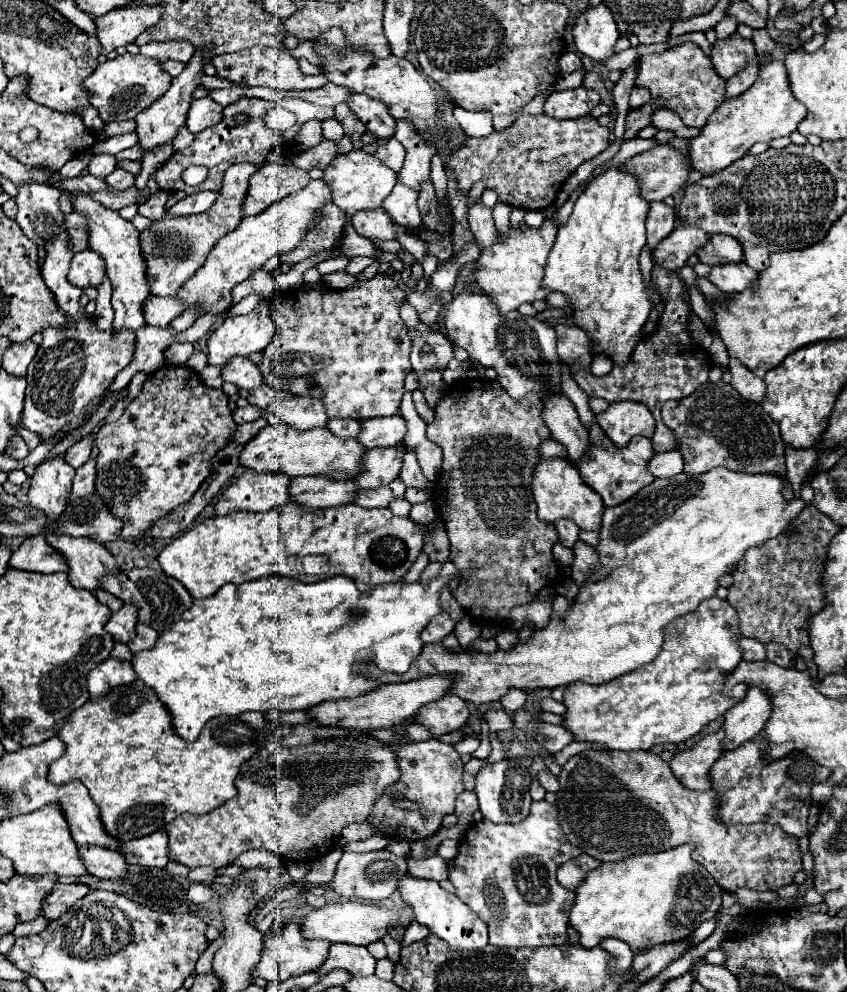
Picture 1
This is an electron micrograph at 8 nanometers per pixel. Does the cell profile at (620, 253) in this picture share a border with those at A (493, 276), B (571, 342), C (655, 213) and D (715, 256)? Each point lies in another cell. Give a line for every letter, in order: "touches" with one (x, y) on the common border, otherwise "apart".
A: touches (546, 261)
B: touches (586, 335)
C: touches (645, 222)
D: apart

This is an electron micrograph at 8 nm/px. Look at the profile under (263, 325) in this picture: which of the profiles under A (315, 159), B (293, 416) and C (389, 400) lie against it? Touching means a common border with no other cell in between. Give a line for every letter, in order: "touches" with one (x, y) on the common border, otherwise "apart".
A: apart
B: apart
C: touches (275, 326)

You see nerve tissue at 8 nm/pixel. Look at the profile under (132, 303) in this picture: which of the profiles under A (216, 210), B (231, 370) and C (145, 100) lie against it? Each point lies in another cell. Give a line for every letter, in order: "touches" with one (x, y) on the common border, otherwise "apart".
A: touches (146, 264)
B: apart
C: apart

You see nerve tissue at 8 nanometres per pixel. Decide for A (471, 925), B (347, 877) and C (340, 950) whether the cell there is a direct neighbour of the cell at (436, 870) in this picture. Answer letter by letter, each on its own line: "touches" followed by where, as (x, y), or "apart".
A: touches (423, 878)
B: touches (407, 866)
C: apart

